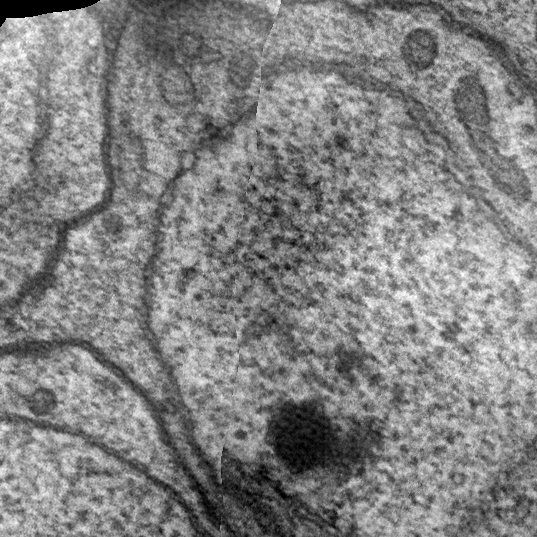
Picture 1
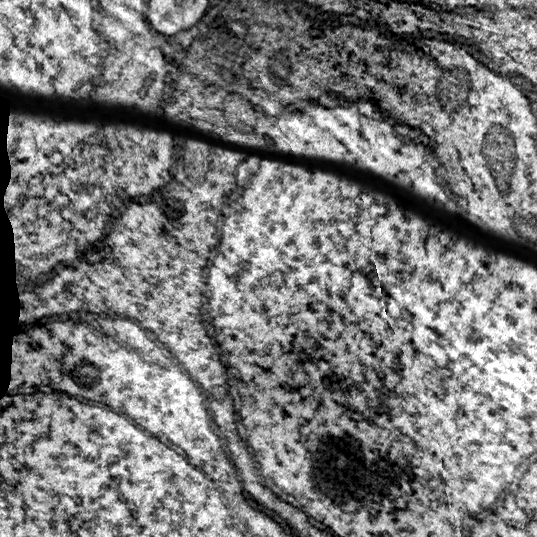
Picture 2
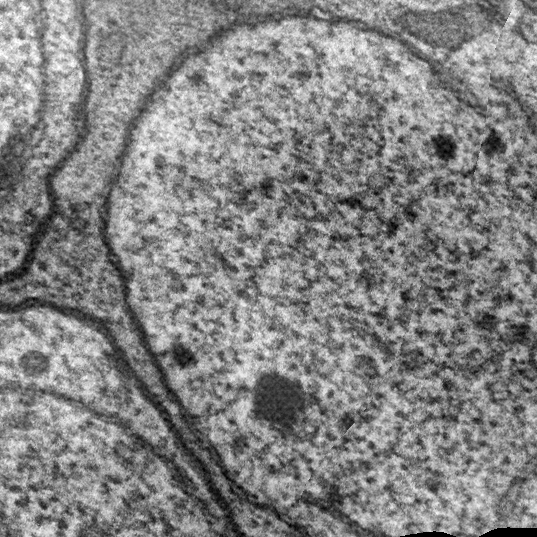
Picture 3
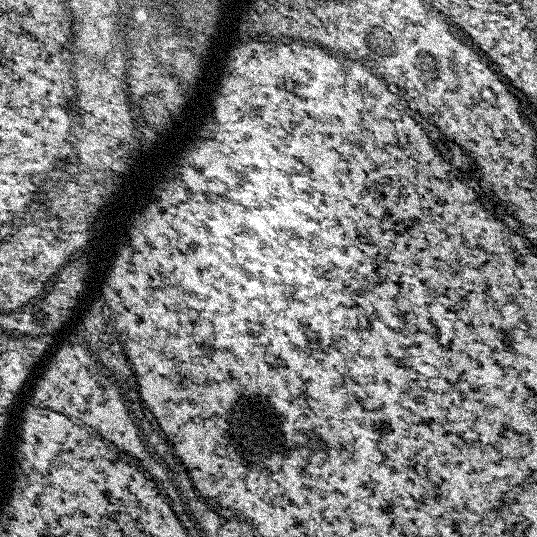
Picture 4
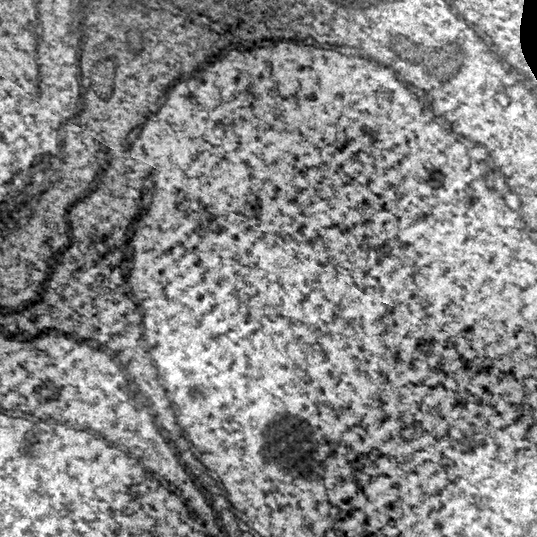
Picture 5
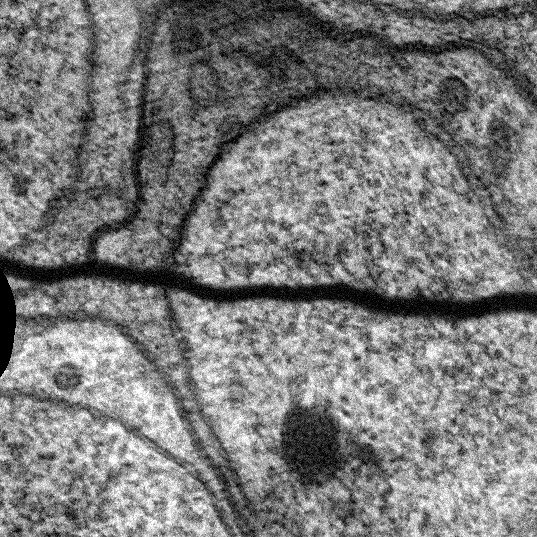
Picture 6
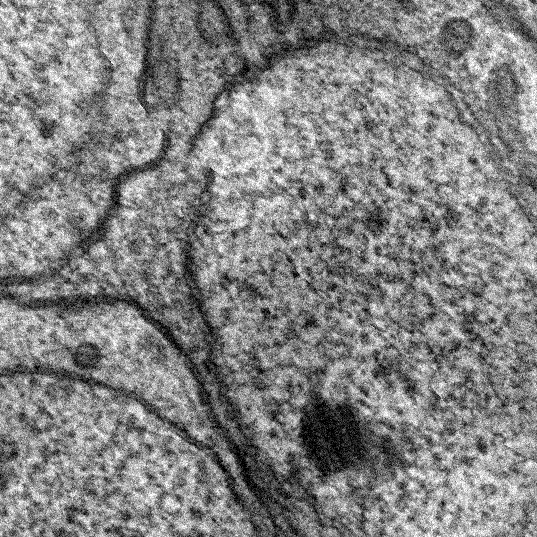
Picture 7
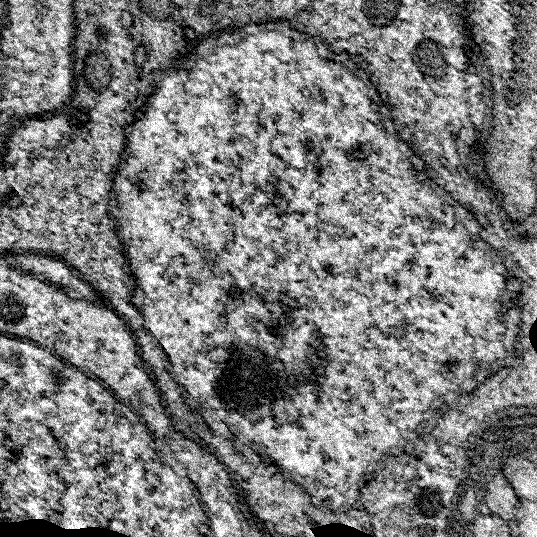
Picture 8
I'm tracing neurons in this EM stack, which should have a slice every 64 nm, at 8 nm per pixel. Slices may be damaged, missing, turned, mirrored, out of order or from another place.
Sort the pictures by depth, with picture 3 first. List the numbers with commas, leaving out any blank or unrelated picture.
3, 5, 4, 6, 7, 1, 2, 8

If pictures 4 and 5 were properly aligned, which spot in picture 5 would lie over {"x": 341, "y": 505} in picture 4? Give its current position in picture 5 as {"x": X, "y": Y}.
{"x": 371, "y": 521}

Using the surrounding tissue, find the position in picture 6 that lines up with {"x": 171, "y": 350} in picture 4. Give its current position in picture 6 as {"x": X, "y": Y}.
{"x": 228, "y": 360}

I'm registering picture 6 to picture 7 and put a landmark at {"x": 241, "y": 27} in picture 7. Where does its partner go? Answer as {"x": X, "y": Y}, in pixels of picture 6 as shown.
{"x": 234, "y": 90}

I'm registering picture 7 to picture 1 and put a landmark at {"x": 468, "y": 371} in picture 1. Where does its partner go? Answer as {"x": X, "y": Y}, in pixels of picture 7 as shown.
{"x": 484, "y": 363}

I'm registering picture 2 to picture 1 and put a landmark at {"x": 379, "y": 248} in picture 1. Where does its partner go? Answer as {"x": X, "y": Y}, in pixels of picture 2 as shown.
{"x": 418, "y": 232}

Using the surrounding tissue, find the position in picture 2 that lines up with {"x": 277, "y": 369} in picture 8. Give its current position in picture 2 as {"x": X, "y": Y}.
{"x": 373, "y": 459}

